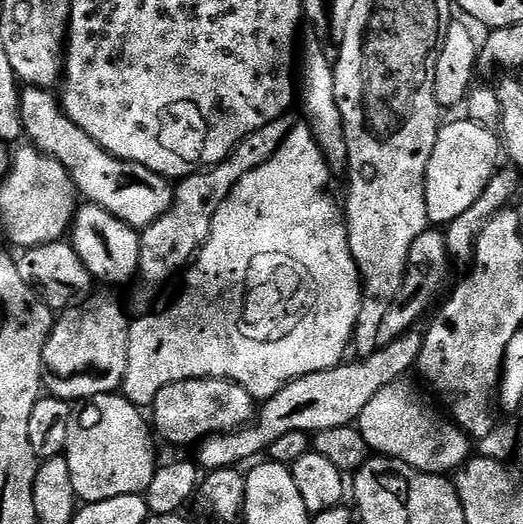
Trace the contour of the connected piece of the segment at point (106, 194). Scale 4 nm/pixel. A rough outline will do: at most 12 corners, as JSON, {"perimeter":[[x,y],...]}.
{"perimeter":[[49,89],[21,91],[25,137],[87,203],[142,232],[176,190],[113,158]]}

